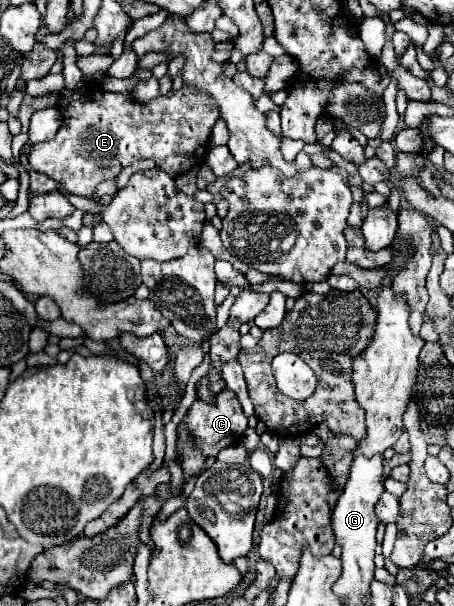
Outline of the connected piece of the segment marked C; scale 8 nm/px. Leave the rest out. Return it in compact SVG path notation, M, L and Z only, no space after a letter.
M225 389L225 391L221 391L217 395L217 399L213 403L205 403L205 401L197 399L191 405L191 409L187 411L183 423L179 425L179 429L183 429L183 427L187 427L193 433L193 437L199 443L201 451L205 453L205 457L209 457L209 455L217 455L221 449L233 445L239 437L243 437L243 433L247 429L247 417L243 415L235 393Z

